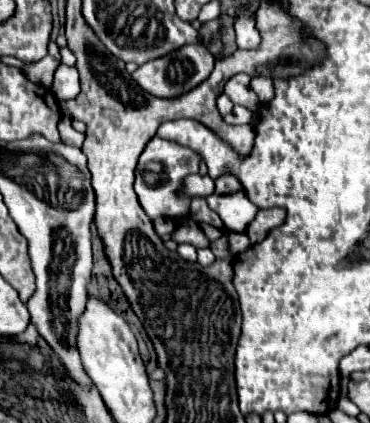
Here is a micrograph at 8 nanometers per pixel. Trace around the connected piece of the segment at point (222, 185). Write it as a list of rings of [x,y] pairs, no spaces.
[[[224,176],[224,178],[216,180],[216,192],[218,194],[234,194],[238,190],[242,190],[242,186],[232,176]]]

